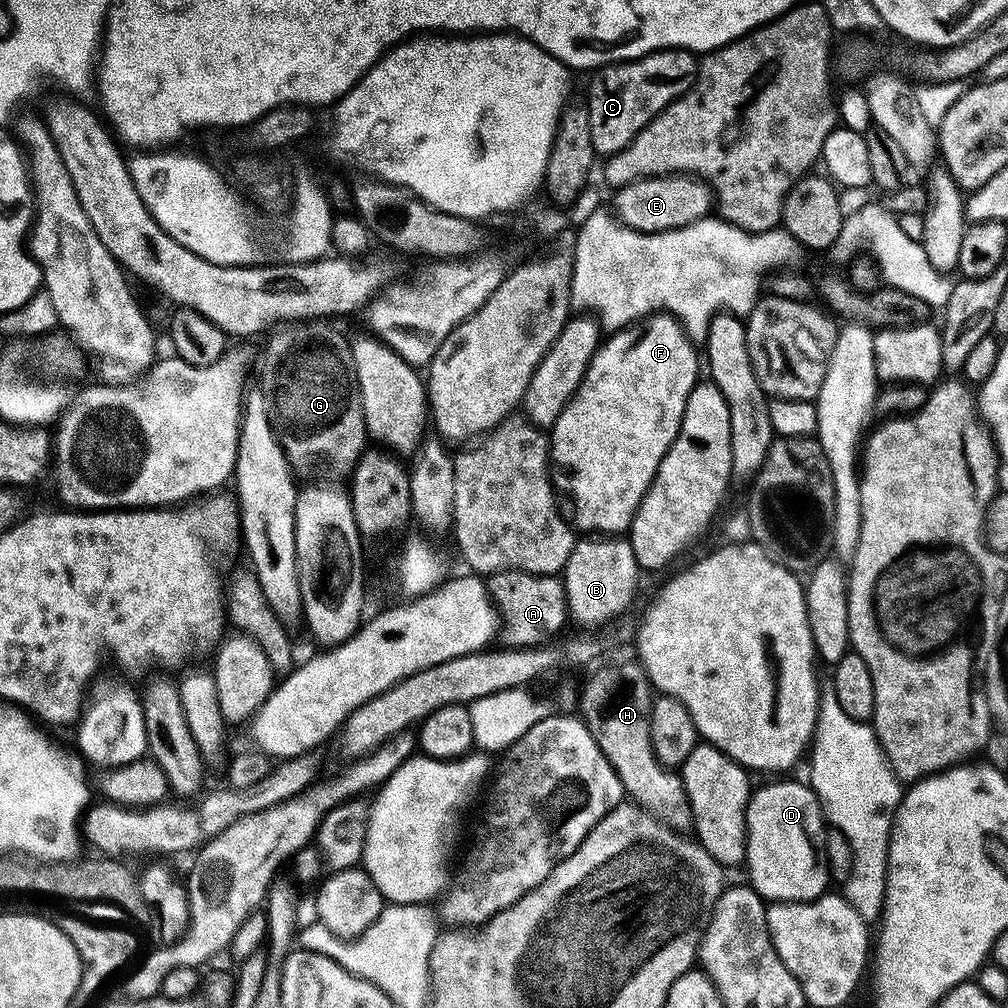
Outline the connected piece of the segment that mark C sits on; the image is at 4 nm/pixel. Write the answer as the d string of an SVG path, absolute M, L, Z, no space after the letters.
M678 48L652 52L641 60L610 64L599 69L591 77L592 89L586 101L597 157L607 158L626 150L626 146L630 146L630 142L634 142L634 138L638 138L638 134L658 118L658 114L696 85L699 73L700 60L693 53Z

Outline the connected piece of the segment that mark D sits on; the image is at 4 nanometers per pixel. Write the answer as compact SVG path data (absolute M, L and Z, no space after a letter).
M768 784L752 794L746 869L751 887L768 902L808 904L825 895L833 883L826 854L830 828L815 788L804 784Z

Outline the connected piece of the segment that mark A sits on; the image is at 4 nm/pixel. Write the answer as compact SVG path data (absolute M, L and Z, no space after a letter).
M499 572L487 577L486 585L492 603L502 621L505 649L538 648L555 641L569 623L568 599L563 579L554 576L531 576L525 572Z

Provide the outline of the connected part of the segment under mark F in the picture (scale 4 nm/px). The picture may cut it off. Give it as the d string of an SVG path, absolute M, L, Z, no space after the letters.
M667 314L649 316L601 343L600 353L575 398L550 430L555 467L565 468L572 475L572 500L576 503L574 524L581 533L620 538L631 529L636 511L652 489L666 454L682 430L686 402L690 402L690 394L701 379L702 360L696 357L696 352L697 345L689 340L679 320Z

